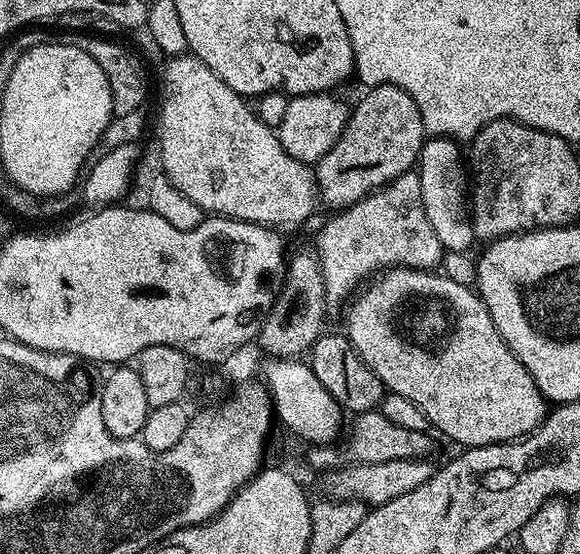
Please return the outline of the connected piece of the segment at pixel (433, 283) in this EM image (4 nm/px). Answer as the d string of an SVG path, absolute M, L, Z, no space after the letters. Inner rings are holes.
M394 266L392 270L384 270L378 276L372 277L350 299L347 308L345 337L351 343L351 347L359 353L363 363L379 377L384 391L397 396L406 396L409 400L413 400L413 404L417 404L421 408L421 412L425 412L428 423L434 429L436 426L445 437L460 442L460 447L487 446L490 442L514 442L516 438L523 438L526 434L532 434L541 425L543 419L547 417L549 413L547 399L543 397L542 392L537 388L537 384L533 384L533 376L529 376L529 372L523 367L521 360L517 360L517 356L513 356L513 352L497 332L497 328L485 308L483 299L472 287L457 284L455 281L449 280L446 274L442 272L410 270L408 266Z

